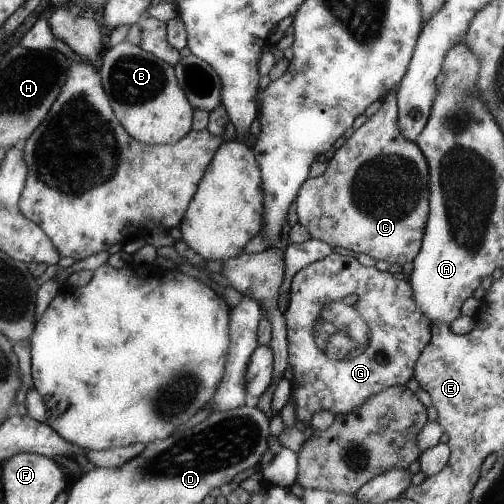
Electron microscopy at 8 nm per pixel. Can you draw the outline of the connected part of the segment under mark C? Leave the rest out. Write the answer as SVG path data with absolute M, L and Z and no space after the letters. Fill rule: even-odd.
M397 86L391 87L386 95L381 99L380 108L372 115L367 118L367 120L359 126L349 136L345 139L344 144L337 148L330 160L327 161L327 167L325 172L317 177L310 178L307 177L303 184L298 188L296 197L294 198L293 204L296 208L297 224L304 226L307 229L311 239L317 239L327 243L333 250L338 250L346 252L348 254L367 254L371 258L377 260L385 260L387 264L405 264L405 262L412 262L415 258L417 252L419 252L419 247L422 241L423 229L425 228L425 223L428 217L428 194L429 194L429 169L421 152L421 149L415 144L415 141L408 141L403 138L403 135L399 132L397 128L396 118L396 92Z

